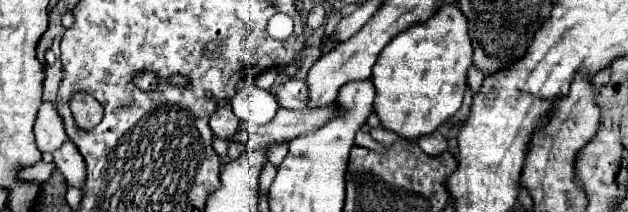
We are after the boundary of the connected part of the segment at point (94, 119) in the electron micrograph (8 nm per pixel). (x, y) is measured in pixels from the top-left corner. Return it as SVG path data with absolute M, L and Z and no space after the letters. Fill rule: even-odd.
M76 94L76 96L72 96L70 108L72 108L72 114L74 114L76 124L82 130L94 128L96 124L100 124L100 120L104 116L104 108L100 106L100 102L96 102L88 94Z

